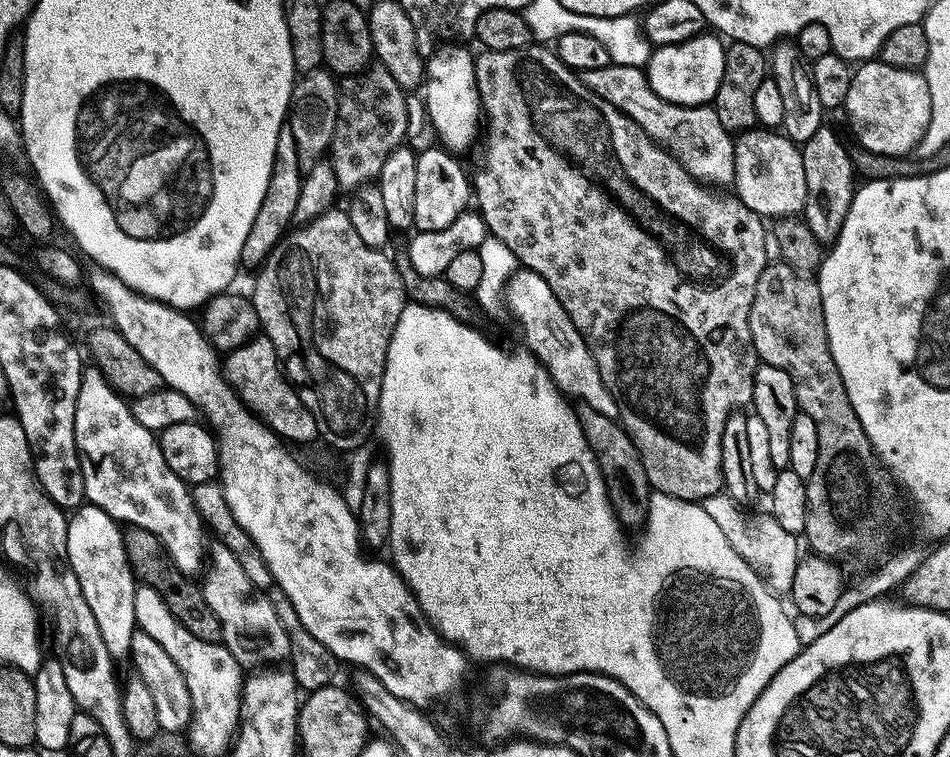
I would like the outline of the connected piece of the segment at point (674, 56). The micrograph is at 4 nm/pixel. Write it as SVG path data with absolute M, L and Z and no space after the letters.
M701 34L686 42L659 45L646 65L650 86L666 103L686 107L711 105L718 94L718 82L722 82L725 47L725 41L716 34Z

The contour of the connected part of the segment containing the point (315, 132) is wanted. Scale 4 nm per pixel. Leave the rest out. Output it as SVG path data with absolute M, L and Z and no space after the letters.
M324 66L303 73L292 88L286 126L294 134L294 146L298 150L298 166L301 173L307 174L314 165L321 163L329 155L338 122L339 97L337 77Z

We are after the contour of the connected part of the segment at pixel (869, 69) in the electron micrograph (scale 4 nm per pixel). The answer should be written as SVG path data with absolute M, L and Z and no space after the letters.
M873 58L853 71L842 112L848 115L848 124L859 147L874 154L904 158L915 149L928 129L932 113L930 86L923 71L898 70L879 58Z

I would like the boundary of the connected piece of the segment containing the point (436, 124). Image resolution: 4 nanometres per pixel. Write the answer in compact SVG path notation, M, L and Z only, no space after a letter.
M448 42L426 60L426 79L423 81L424 108L434 131L440 135L439 143L445 149L460 154L471 142L482 116L480 95L476 90L476 61L463 43Z

